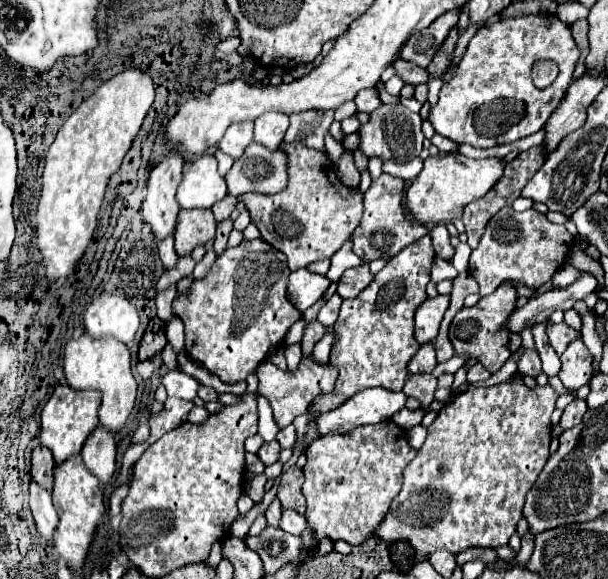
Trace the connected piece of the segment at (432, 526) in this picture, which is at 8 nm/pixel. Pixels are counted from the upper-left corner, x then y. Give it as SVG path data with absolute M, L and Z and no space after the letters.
M507 381L507 383L499 383L493 387L469 387L465 393L457 393L449 403L443 405L443 409L437 413L435 421L427 427L427 439L423 443L423 447L417 451L417 457L405 467L403 471L403 489L401 493L393 499L387 517L381 521L381 525L371 533L373 537L381 539L381 541L407 541L411 543L411 547L419 553L435 553L439 549L451 551L453 555L469 549L469 547L501 547L509 543L509 537L515 533L515 527L521 519L521 509L525 503L525 493L531 489L531 485L535 483L535 479L539 477L543 465L549 459L549 443L551 443L551 413L555 411L555 401L557 401L557 391L551 385L545 387L535 387L529 389L523 385L523 381Z

